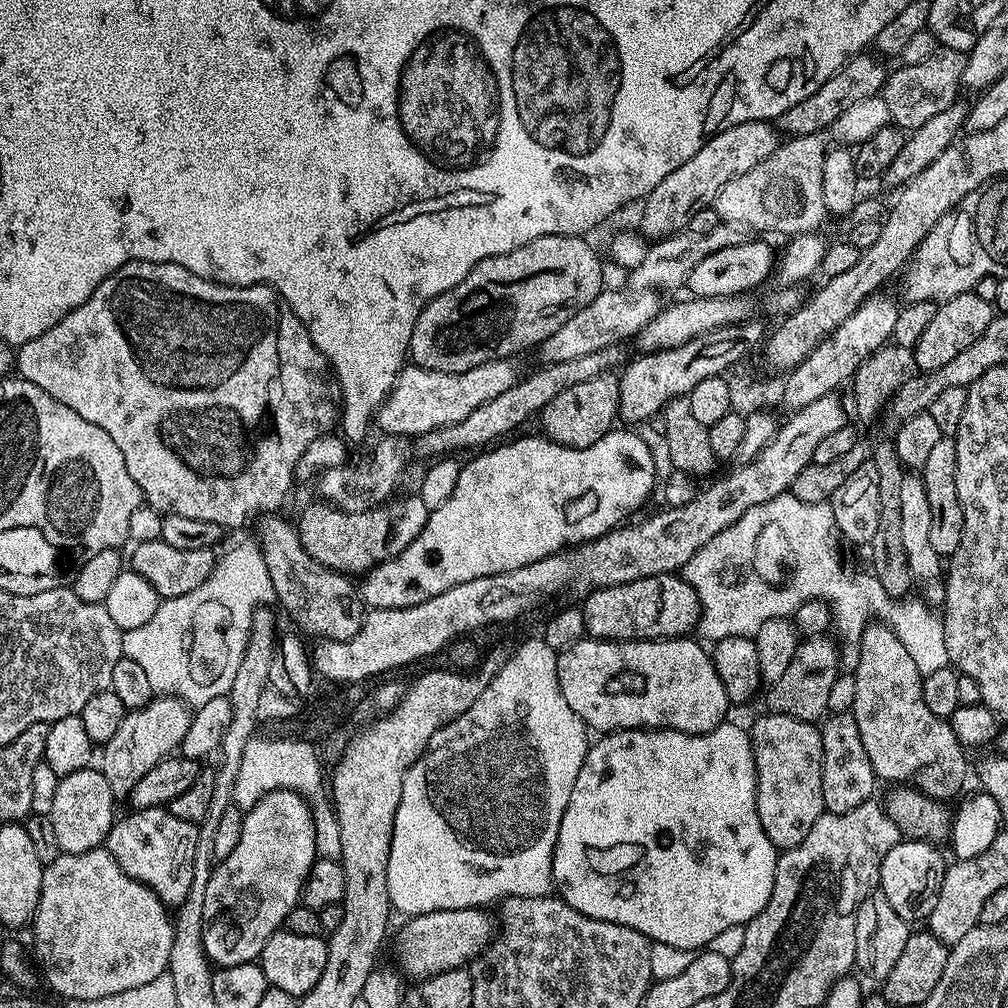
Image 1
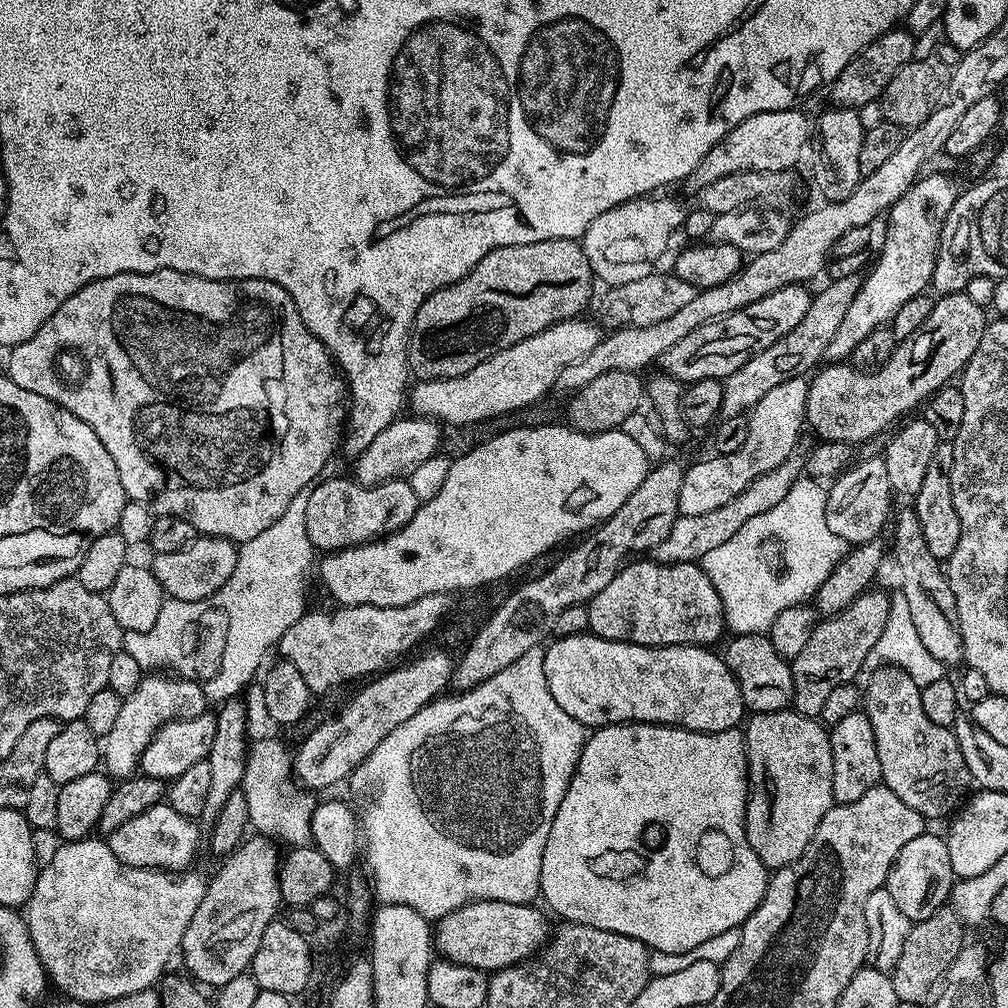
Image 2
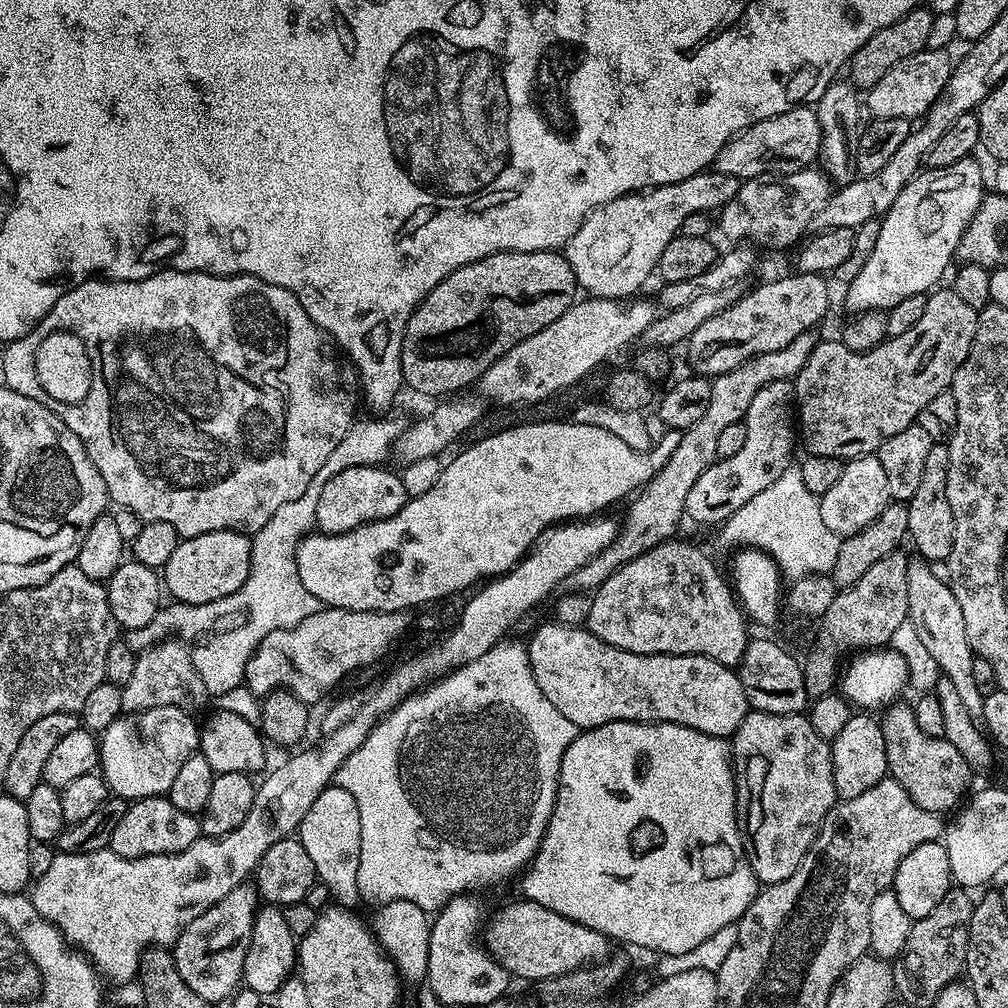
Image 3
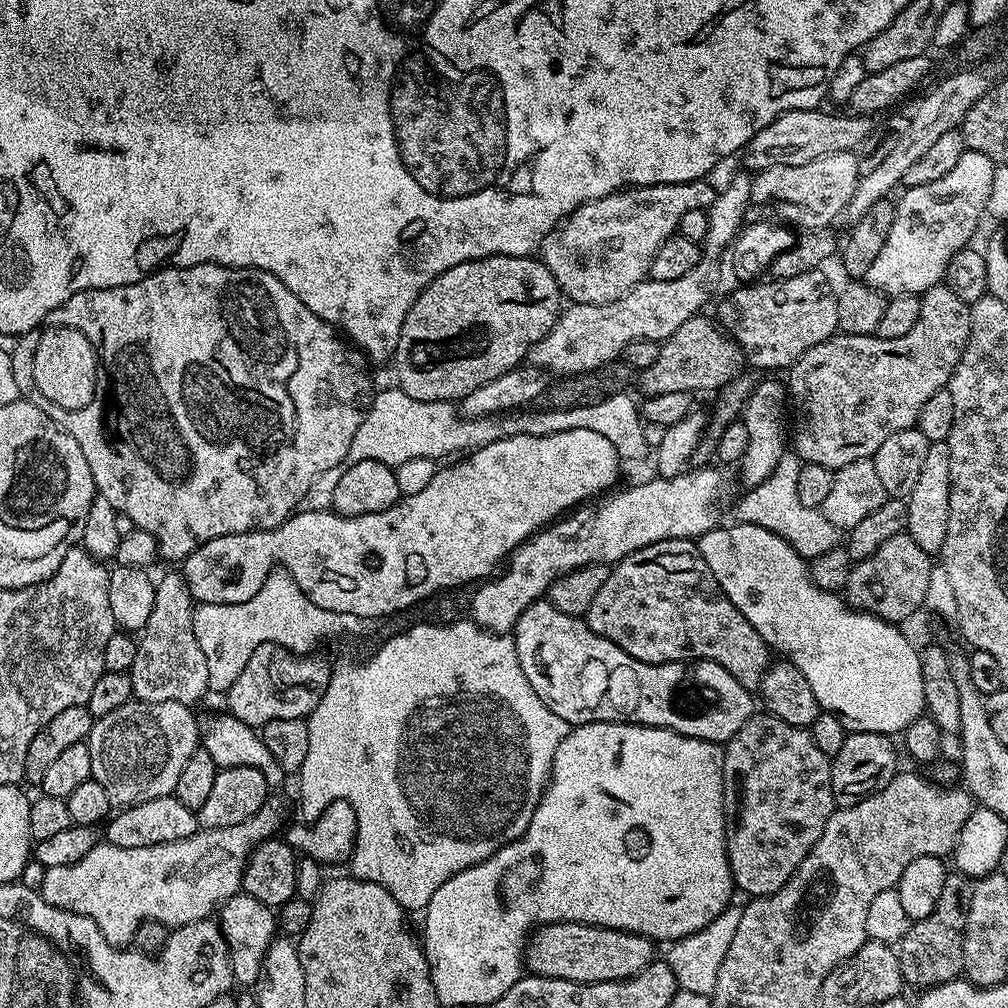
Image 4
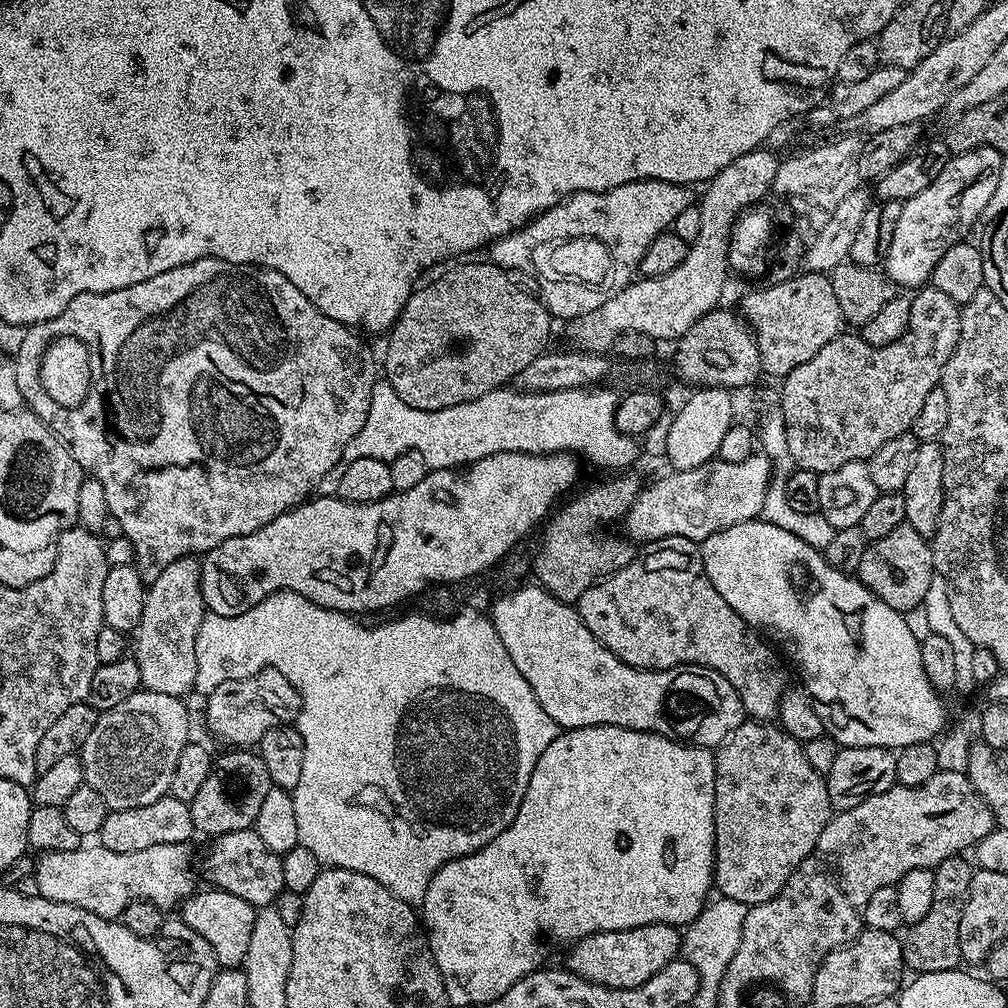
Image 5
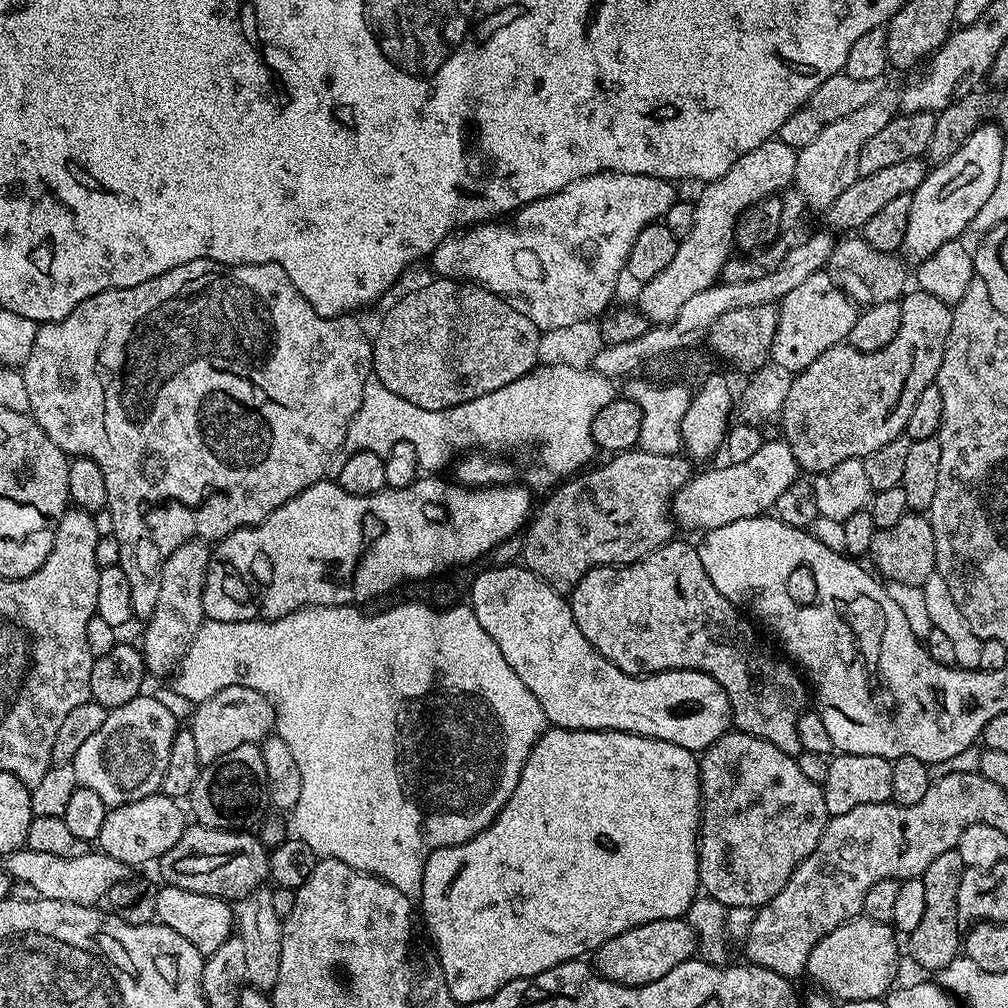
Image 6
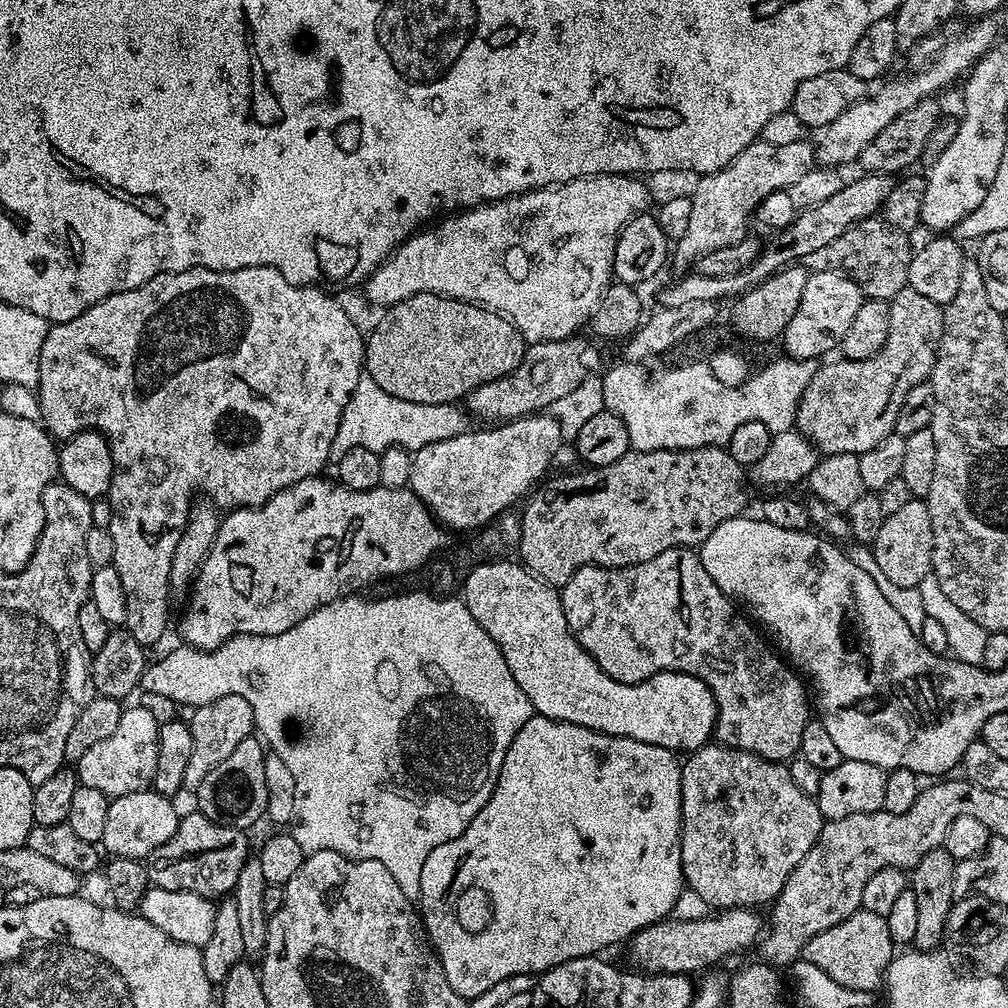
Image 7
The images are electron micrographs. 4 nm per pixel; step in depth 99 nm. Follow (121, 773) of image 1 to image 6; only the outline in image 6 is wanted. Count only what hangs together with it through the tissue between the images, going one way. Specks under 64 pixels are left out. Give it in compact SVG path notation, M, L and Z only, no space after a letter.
M187 540L162 566L158 602L154 614L143 625L144 666L156 676L168 676L184 660L188 647L197 643L204 614L204 583L208 573L208 563L212 561L209 545L203 540Z

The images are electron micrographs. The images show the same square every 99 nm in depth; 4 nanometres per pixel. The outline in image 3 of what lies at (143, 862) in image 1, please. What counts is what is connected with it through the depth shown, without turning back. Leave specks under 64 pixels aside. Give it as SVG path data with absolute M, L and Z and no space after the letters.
M167 795L147 796L127 805L121 821L114 827L110 851L126 858L174 854L186 850L186 846L201 839L201 836L199 815L191 816L186 814L186 810L178 810Z

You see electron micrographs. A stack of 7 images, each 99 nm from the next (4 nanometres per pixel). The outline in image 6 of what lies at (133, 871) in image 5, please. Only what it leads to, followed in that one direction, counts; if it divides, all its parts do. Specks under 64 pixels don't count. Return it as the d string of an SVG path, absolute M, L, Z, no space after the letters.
M27 846L3 857L2 866L13 880L31 882L45 900L93 906L99 905L111 888L122 882L130 872L129 865L118 862L99 850L89 850L82 854L82 858L57 858L54 854L38 854L38 850L30 850Z

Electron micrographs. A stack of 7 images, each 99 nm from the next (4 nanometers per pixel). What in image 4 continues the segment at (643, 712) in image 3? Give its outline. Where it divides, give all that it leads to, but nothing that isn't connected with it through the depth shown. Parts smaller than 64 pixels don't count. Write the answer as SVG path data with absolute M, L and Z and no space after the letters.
M546 598L535 600L520 617L514 629L514 639L518 650L518 662L522 666L522 674L530 678L530 686L534 686L534 694L558 714L558 718L566 718L569 726L577 724L647 724L649 728L669 728L683 736L698 738L706 742L724 746L742 730L742 726L754 715L752 708L753 693L727 672L709 660L701 660L695 665L692 677L688 680L687 663L647 664L638 662L638 658L630 658L626 650L614 646L602 634L595 632L588 625L587 619L570 614L562 614Z

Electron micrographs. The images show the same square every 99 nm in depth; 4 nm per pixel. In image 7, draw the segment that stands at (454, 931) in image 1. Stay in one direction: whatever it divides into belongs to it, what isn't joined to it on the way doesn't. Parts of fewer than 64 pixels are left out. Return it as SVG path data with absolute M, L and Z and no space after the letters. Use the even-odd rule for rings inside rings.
M726 908L697 920L677 920L665 918L656 924L646 926L633 934L627 941L628 956L637 969L648 974L693 974L712 970L719 960L744 952L755 945L762 936L762 916L750 908ZM761 924L761 928L760 928ZM703 968L708 968L704 969Z

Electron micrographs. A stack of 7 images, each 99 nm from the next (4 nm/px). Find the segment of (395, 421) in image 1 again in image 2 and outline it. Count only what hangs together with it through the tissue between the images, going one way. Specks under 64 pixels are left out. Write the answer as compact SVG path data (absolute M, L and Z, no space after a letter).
M573 318L563 320L560 324L550 326L490 358L486 362L478 362L474 370L466 370L464 376L454 378L441 378L440 380L422 380L413 383L410 388L410 408L417 416L431 416L433 420L439 420L441 425L469 424L470 422L482 422L495 416L501 416L507 412L518 410L522 406L530 406L535 400L543 400L556 387L558 374L570 366L570 362L578 362L598 346L602 335L599 323L591 319Z

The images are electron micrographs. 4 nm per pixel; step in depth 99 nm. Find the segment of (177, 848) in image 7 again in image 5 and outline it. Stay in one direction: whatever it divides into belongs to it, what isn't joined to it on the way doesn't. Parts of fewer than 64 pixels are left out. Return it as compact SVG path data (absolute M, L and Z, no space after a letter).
M252 828L231 832L225 836L217 836L211 841L212 853L208 856L208 880L213 889L230 894L238 894L238 898L246 898L252 907L259 910L275 905L276 900L284 891L282 882L282 862L280 856L269 850L256 831Z

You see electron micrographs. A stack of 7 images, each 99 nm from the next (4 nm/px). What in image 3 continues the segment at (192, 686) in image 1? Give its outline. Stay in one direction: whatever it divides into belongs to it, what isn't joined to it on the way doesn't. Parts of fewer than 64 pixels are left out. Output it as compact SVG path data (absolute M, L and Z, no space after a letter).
M380 414L372 418L376 420L357 419L346 438L338 442L334 454L326 458L322 470L318 470L318 474L310 478L310 486L306 486L305 492L294 498L294 502L286 502L286 506L280 507L274 518L266 522L266 526L254 533L251 537L250 574L234 594L205 604L172 602L168 609L165 607L146 626L127 629L128 645L143 650L152 644L159 644L165 639L166 633L176 633L188 645L194 666L202 682L206 682L206 690L213 697L240 686L244 662L252 655L261 636L270 634L270 630L298 626L298 622L320 611L322 605L319 598L310 594L306 586L302 586L296 565L296 546L316 528L318 498L322 498L322 486L326 486L326 482L330 482L334 474L342 474L342 470L350 466L380 466L387 461L384 459L390 456L390 449L402 431L402 424L396 420L387 420L388 418L387 415Z

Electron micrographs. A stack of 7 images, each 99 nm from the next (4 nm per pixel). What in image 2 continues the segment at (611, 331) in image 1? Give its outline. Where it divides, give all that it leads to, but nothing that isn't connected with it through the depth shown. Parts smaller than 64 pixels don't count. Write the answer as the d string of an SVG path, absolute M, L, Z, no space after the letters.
M654 270L646 274L646 278L638 278L635 282L626 282L609 287L600 301L597 299L596 316L601 329L615 330L630 326L654 326L654 322L663 322L671 318L678 310L683 310L694 298L697 288L690 282L682 282L671 271Z

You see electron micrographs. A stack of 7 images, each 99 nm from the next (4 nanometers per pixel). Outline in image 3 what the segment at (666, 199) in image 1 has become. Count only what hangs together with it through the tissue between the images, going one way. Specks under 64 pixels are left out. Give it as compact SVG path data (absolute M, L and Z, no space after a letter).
M797 106L737 132L716 155L714 168L717 172L729 172L742 182L759 180L769 174L800 172L817 163L821 142L820 123L815 111L808 106Z

